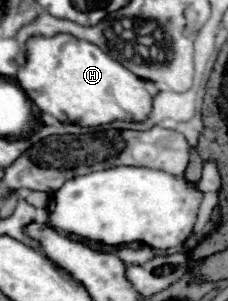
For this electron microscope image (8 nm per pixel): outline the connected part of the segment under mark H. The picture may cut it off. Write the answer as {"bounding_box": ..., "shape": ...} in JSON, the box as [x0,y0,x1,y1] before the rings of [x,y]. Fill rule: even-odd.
{"bounding_box":[16,34,152,126],"shape":[[[72,34],[30,36],[26,42],[26,62],[18,68],[16,82],[24,88],[24,92],[40,112],[52,114],[60,122],[76,122],[80,126],[100,126],[112,120],[142,122],[148,118],[152,108],[152,96],[146,92],[142,78],[126,70],[120,62],[112,60],[98,46],[78,40]]]}

